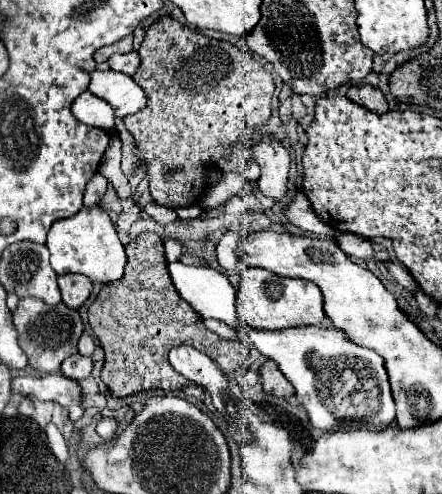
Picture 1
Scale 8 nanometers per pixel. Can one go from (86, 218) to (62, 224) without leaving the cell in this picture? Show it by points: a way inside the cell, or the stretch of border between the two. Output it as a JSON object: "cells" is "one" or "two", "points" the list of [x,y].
{"cells":"one","points":[[74,224]]}

